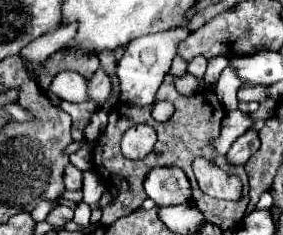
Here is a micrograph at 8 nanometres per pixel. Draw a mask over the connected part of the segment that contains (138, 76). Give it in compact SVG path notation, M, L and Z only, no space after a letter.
M176 27L176 29L164 31L164 33L142 35L140 39L134 39L132 43L128 43L128 47L124 51L124 57L118 63L118 79L120 79L120 91L122 91L120 99L124 103L130 103L130 105L152 105L153 118L158 122L165 122L171 118L174 113L173 104L169 101L156 100L156 91L158 91L164 75L170 71L170 65L172 65L172 59L176 55L178 43L186 35L188 35L186 27Z

